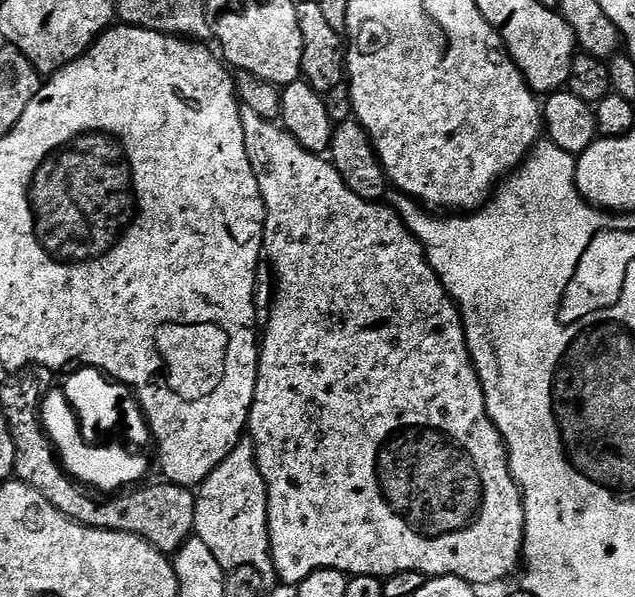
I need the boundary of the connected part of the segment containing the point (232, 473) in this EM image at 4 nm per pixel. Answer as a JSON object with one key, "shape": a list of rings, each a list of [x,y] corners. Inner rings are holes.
{"shape":[[[241,440],[226,455],[226,459],[215,468],[214,472],[195,490],[196,495],[196,528],[195,536],[214,551],[214,559],[225,571],[242,567],[252,567],[257,573],[270,579],[276,577],[276,568],[272,562],[272,548],[268,538],[268,488],[260,474],[256,462],[256,446],[251,440]]]}

